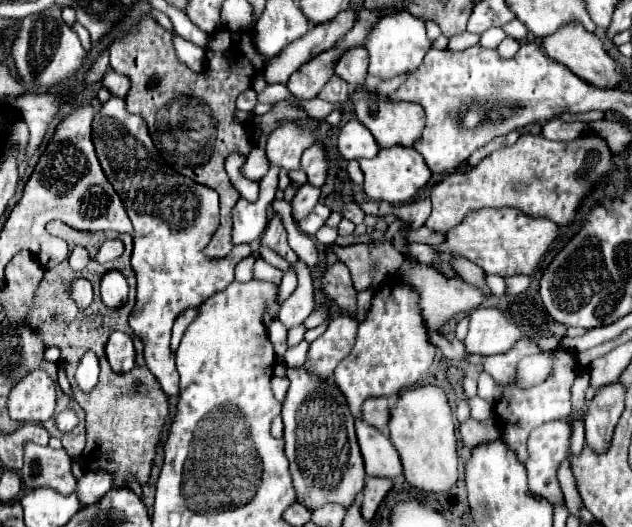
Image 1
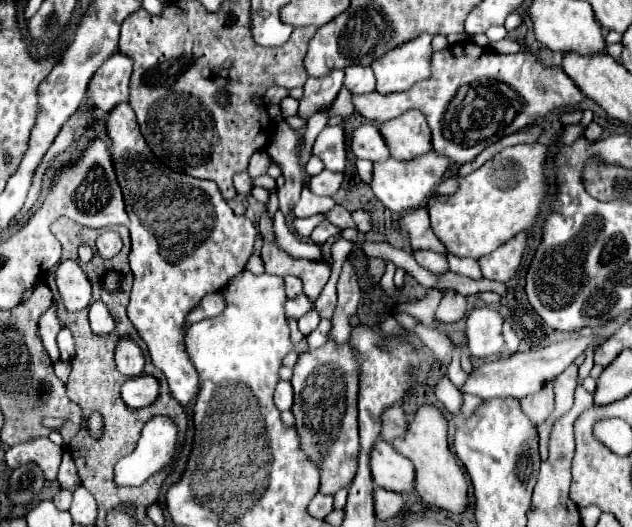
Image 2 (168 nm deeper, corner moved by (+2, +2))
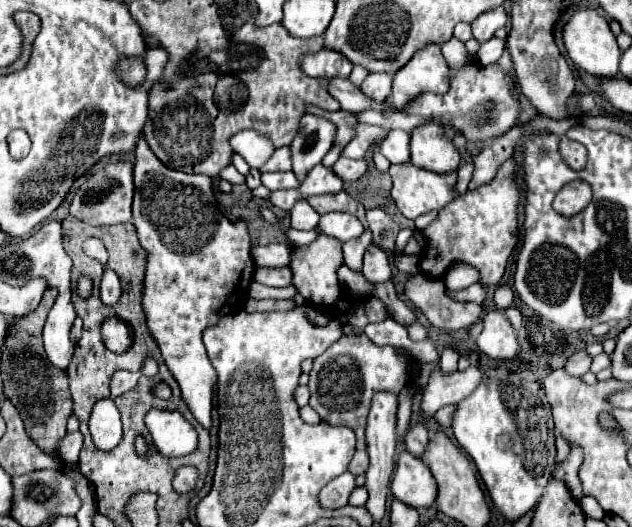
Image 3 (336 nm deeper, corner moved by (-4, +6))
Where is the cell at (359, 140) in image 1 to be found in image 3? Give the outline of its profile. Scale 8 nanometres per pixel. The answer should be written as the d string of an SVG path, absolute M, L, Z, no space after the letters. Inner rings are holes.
M390 130L384 140L380 140L376 146L380 154L384 154L392 164L402 164L410 160L410 150L408 150L410 134L404 130Z

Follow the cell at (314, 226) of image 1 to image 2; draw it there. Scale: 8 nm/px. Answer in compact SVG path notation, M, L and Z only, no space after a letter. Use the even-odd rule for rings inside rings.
M308 186L302 188L302 196L294 206L294 216L298 218L306 218L306 216L314 216L314 214L322 214L334 208L334 200L328 196L316 196Z

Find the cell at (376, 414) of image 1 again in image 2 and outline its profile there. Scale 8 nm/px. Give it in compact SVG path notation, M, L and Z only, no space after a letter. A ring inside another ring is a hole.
M398 404L388 408L388 412L384 412L382 440L392 442L396 438L402 438L406 434L406 428L408 428L408 420L406 420L406 414L402 412L402 408Z

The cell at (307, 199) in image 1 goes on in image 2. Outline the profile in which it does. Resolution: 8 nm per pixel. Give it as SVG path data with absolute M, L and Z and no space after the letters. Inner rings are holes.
M322 170L318 176L310 178L310 188L320 196L332 196L342 186L342 180L344 180L342 172Z

